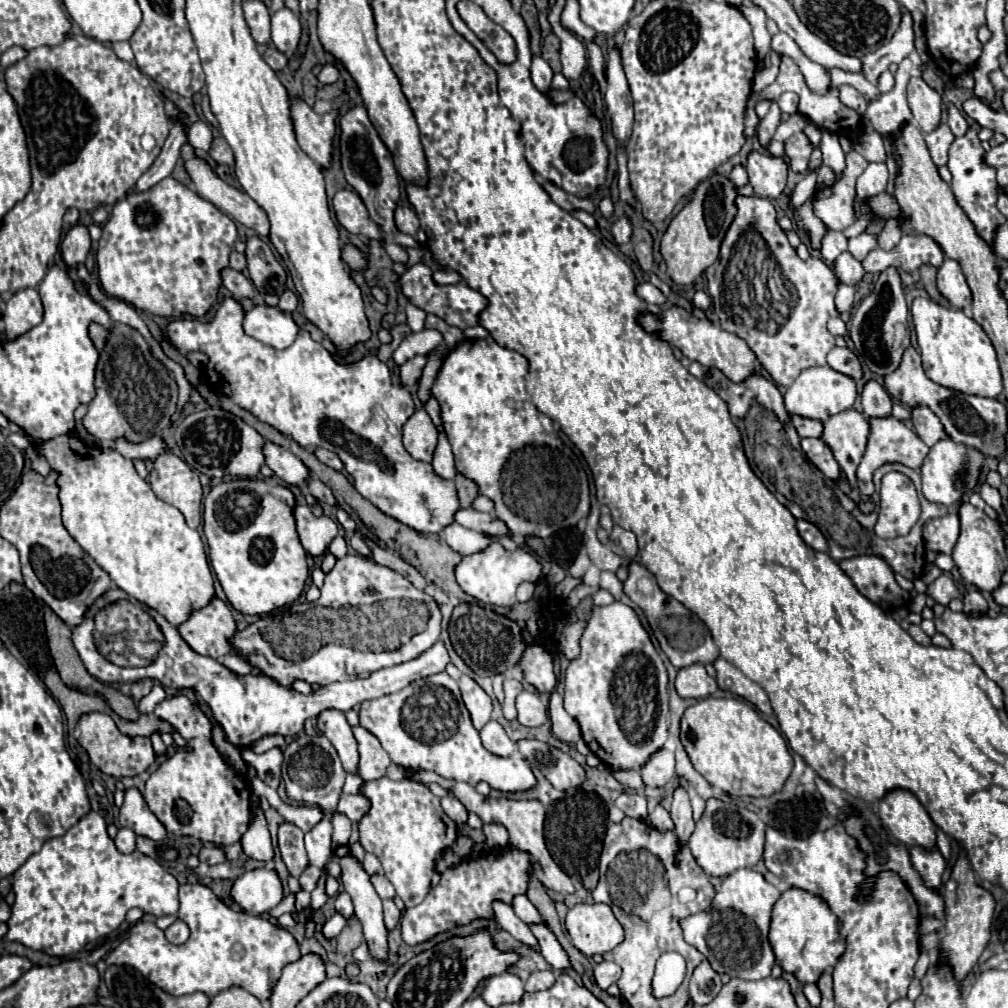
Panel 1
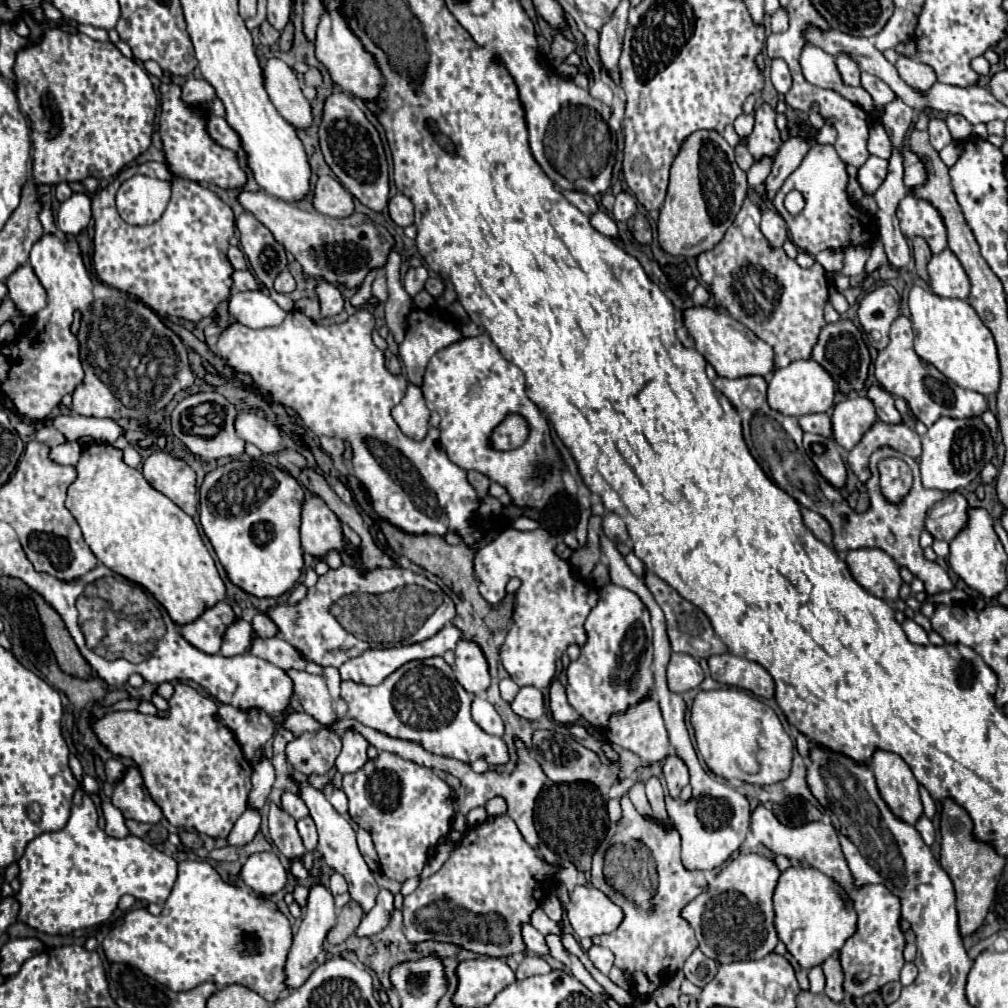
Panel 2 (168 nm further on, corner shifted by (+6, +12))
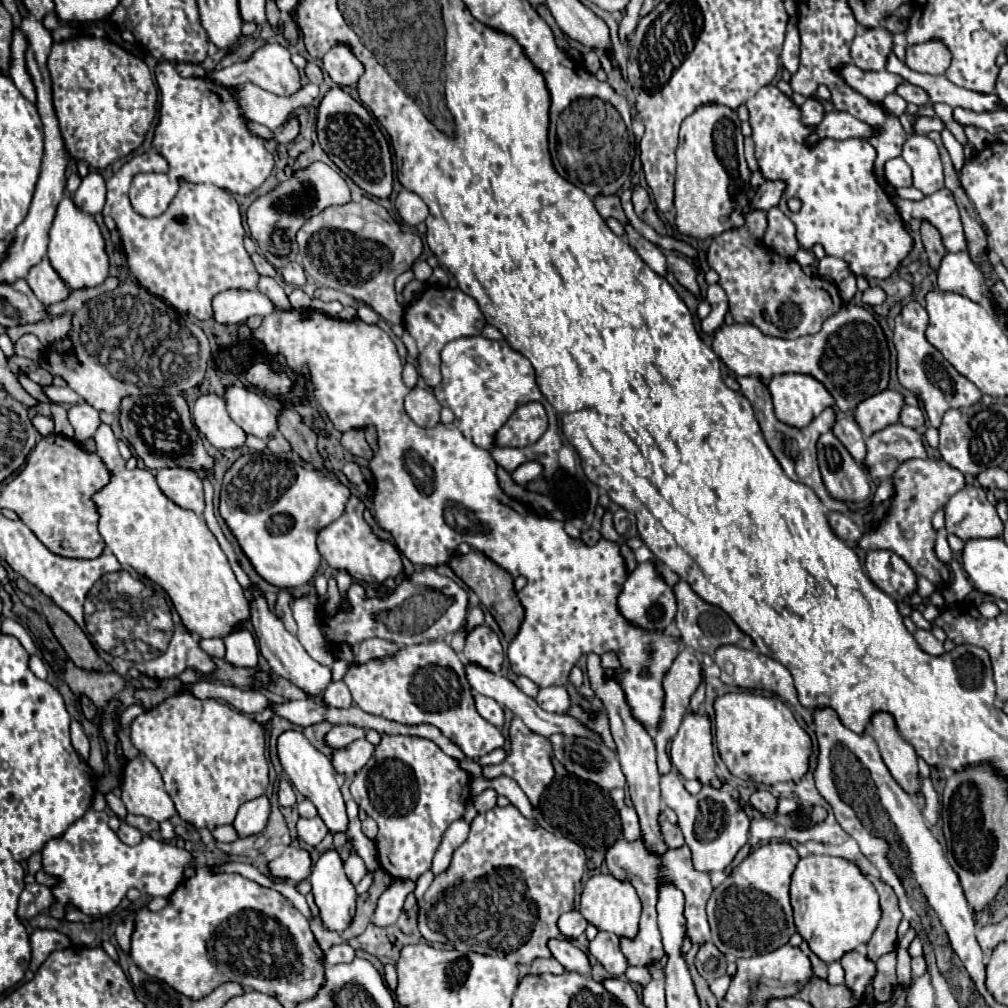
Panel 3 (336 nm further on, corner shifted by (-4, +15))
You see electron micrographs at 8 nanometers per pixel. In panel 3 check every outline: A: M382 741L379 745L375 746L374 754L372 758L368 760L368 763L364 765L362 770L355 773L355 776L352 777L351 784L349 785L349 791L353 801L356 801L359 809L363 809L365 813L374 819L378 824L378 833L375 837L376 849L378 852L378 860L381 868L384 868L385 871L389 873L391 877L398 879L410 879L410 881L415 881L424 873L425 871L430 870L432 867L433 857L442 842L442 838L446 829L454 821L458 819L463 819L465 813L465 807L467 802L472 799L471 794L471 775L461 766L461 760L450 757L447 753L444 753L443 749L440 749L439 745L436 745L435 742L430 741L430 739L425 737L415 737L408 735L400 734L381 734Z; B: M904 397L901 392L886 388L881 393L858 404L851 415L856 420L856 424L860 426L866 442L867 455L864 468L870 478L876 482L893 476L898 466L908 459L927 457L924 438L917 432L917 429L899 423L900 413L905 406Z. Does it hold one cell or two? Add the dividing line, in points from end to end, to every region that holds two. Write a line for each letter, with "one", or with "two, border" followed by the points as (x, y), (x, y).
A: one
B: two, border (898, 422), (888, 424), (865, 438)

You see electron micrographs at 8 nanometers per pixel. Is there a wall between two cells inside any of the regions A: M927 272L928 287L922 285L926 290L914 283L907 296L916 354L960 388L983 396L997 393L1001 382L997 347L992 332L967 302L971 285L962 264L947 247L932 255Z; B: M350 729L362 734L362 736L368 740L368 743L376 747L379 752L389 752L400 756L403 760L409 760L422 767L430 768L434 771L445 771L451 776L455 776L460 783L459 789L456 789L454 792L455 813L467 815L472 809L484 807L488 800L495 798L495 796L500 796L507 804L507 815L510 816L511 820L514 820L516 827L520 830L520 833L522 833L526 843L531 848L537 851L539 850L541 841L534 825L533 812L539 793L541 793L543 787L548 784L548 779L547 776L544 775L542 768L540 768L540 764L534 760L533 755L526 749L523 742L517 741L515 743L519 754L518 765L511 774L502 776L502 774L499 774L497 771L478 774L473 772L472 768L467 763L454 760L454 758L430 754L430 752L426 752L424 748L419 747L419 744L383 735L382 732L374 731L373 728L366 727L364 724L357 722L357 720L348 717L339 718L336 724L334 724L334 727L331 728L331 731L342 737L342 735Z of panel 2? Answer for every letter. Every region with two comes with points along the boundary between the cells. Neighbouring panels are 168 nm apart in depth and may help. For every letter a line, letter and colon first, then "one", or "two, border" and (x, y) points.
A: two, border (927, 287), (939, 295), (966, 300)
B: one

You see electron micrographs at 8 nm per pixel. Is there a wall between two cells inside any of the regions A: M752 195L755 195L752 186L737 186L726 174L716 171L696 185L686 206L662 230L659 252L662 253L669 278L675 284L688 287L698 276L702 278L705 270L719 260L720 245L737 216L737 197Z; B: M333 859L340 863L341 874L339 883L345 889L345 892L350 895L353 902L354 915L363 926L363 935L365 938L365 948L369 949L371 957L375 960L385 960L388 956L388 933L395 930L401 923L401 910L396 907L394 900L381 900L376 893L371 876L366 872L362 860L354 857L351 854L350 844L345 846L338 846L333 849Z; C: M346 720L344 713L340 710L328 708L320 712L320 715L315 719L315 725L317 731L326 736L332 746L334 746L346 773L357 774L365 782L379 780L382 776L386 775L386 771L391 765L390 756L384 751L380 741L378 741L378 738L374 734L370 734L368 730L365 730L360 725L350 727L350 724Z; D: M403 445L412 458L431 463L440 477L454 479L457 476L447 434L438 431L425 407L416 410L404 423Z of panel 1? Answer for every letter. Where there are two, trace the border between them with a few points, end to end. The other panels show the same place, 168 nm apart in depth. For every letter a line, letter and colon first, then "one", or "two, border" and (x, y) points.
A: one
B: two, border (383, 901), (382, 918), (388, 932)
C: two, border (352, 727), (353, 738), (357, 744), (357, 773)
D: two, border (439, 432), (435, 448), (431, 463)

